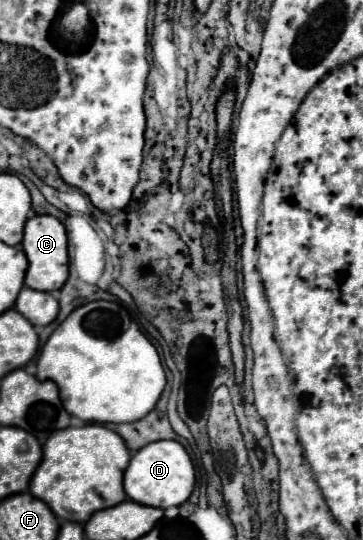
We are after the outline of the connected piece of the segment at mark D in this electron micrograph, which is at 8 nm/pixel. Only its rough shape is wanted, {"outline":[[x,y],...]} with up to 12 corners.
{"outline":[[177,441],[139,449],[123,475],[135,503],[189,499],[195,469]]}

